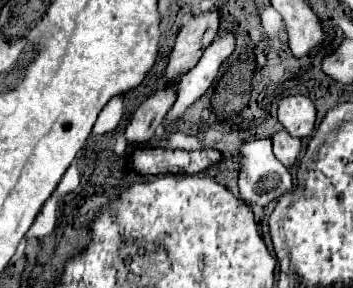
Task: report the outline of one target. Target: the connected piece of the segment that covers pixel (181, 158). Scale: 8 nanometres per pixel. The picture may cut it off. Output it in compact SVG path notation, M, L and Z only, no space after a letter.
M141 148L131 156L131 168L145 176L157 174L199 174L223 160L219 150L169 150L169 148Z

